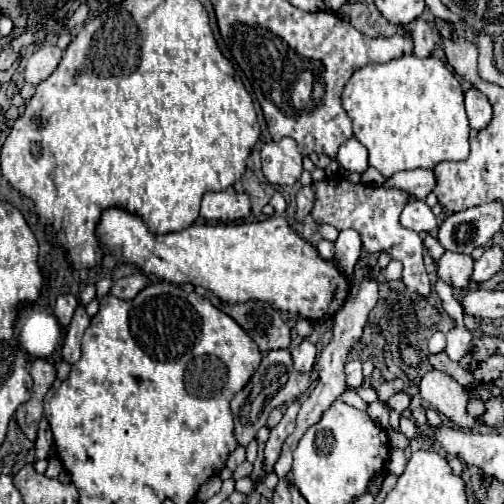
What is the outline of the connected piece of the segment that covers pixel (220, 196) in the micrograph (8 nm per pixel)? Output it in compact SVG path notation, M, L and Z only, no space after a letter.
M208 191L202 199L200 215L212 221L236 221L250 215L250 199L246 193Z

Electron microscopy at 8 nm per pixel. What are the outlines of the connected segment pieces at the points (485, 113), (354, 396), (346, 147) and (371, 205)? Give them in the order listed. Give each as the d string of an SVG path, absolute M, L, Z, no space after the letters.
M468 89L466 91L466 113L470 119L470 127L480 131L492 121L492 105L490 101L478 91L478 89Z
M344 391L344 393L340 395L340 399L342 399L344 403L348 403L348 405L356 407L356 409L362 409L362 411L368 407L368 403L366 403L356 391Z
M354 137L344 141L338 149L336 155L338 163L346 169L346 171L356 171L356 173L364 173L368 169L368 151L364 149L364 145L360 145L360 141L356 141Z
M332 179L332 181L320 181L314 183L316 191L316 203L312 209L312 217L316 223L330 223L336 229L356 229L362 237L362 245L370 253L390 251L390 255L404 265L402 281L406 287L414 293L420 293L424 297L430 295L432 285L428 279L428 273L424 269L424 245L422 237L416 231L410 231L400 225L398 217L408 201L406 193L396 189L384 189L384 187L372 187L372 185L360 185L350 183L346 179Z

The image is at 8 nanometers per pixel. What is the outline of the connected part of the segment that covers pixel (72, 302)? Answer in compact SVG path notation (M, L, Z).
M60 295L58 297L56 307L54 307L54 315L56 315L56 319L62 327L70 325L70 319L72 319L76 307L78 307L78 301L76 301L74 295Z

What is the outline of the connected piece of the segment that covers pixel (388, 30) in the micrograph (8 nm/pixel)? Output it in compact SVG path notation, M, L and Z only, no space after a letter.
M346 3L340 9L340 15L350 21L360 33L368 35L368 37L392 37L398 31L402 35L410 35L410 31L406 27L396 27L392 23L388 23L382 13L374 7L374 5L366 5L366 3Z

